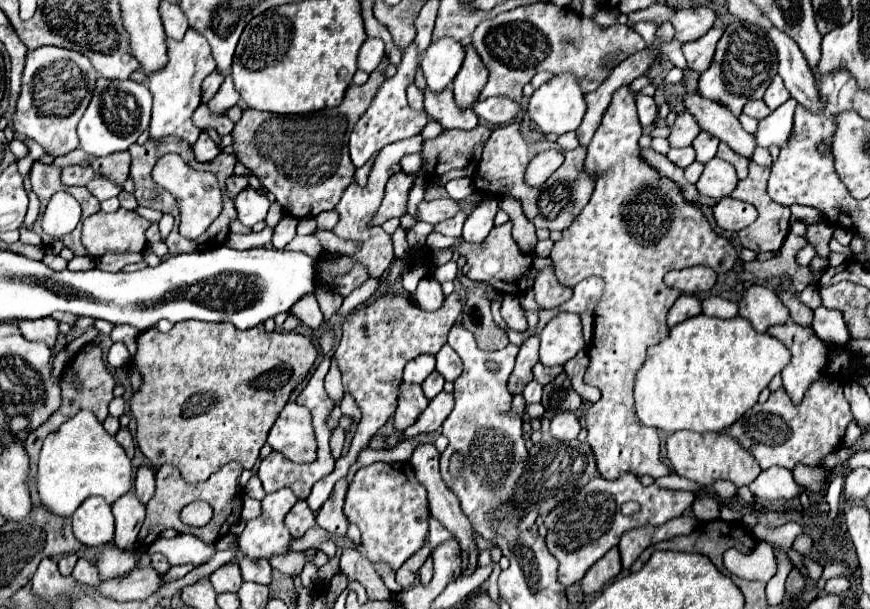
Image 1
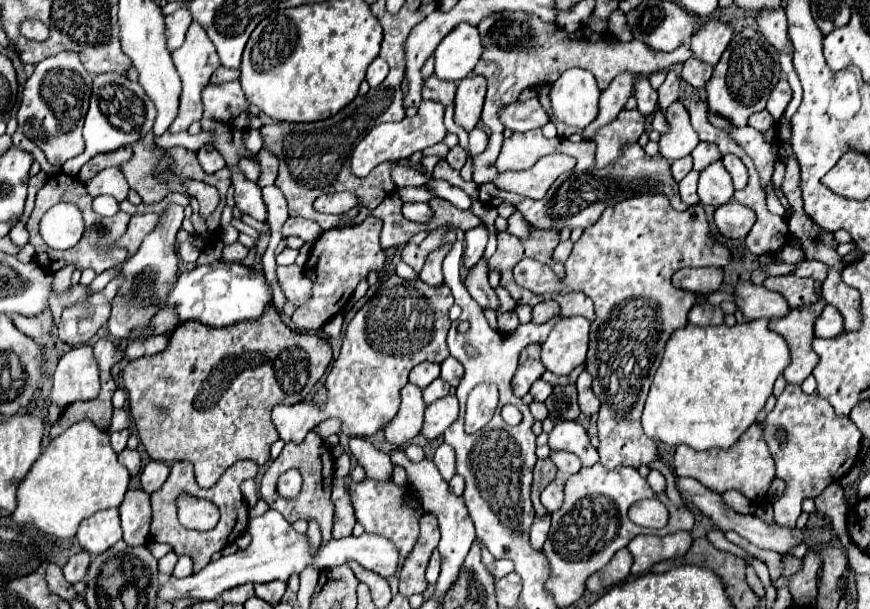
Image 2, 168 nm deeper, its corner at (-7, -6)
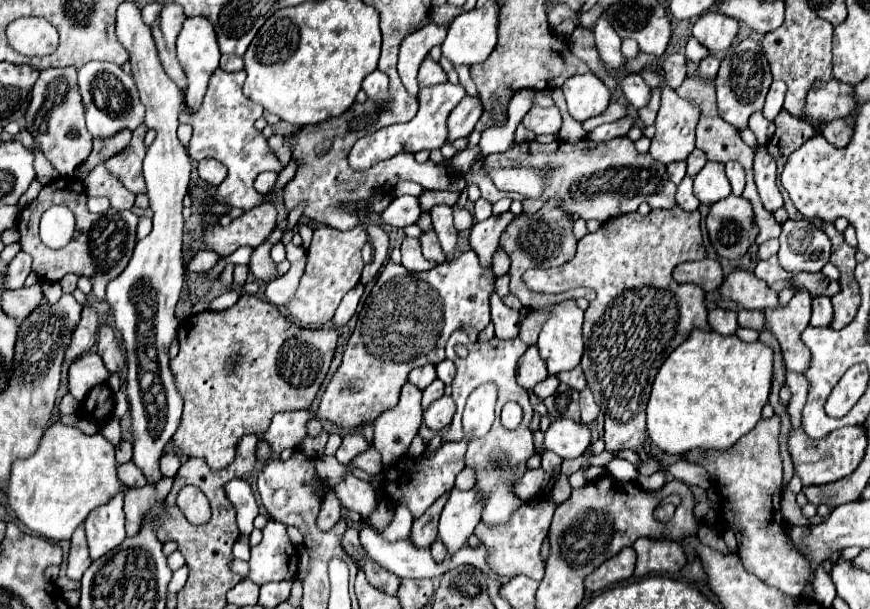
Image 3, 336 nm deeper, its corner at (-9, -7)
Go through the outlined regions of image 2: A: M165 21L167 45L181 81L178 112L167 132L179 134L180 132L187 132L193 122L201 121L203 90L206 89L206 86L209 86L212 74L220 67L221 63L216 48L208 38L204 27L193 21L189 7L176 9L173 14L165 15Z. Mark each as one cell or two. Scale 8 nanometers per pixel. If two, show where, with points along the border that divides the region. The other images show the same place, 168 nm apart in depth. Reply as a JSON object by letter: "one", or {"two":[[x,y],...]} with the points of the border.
{"A":{"two":[[193,21],[185,32],[183,42],[171,51]]}}

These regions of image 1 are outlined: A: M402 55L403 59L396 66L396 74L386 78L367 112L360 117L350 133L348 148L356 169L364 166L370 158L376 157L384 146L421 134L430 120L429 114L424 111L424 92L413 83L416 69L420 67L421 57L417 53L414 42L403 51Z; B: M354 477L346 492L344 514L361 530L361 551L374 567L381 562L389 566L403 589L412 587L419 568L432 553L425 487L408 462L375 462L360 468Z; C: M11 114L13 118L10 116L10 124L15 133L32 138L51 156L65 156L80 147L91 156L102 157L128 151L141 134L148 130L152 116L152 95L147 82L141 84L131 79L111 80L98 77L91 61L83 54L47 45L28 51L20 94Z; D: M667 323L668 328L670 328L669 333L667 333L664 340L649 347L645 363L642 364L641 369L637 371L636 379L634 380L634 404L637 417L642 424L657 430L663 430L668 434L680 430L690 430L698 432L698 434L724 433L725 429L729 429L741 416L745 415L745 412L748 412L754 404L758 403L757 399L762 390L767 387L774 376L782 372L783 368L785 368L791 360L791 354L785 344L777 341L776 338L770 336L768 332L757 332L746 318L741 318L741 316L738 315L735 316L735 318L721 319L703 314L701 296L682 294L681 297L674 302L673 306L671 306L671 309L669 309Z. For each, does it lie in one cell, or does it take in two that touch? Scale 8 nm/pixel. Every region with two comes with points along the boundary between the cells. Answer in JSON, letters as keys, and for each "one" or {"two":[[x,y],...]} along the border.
{"A":{"two":[[412,83],[405,89],[407,103],[410,107],[423,111]]},"B":{"two":[[427,536],[423,540],[423,545],[396,570],[396,573]]},"C":{"two":[[97,76],[88,105],[84,109],[75,129],[79,146]]},"D":{"two":[[702,313],[684,319],[670,329]]}}

